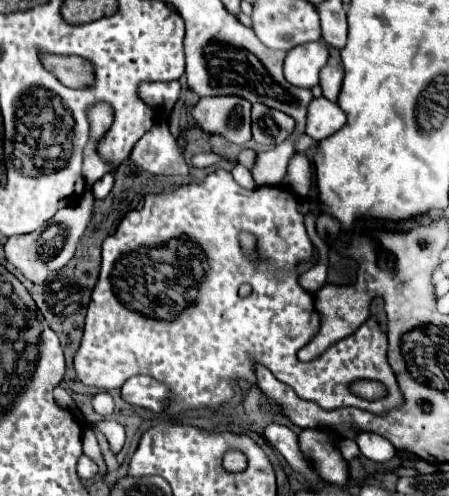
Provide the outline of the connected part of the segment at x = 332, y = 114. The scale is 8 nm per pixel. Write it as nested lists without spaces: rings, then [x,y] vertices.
[[[313,98],[307,110],[307,124],[305,134],[309,134],[313,140],[321,142],[329,136],[333,136],[339,128],[343,128],[347,116],[345,112],[327,98]]]

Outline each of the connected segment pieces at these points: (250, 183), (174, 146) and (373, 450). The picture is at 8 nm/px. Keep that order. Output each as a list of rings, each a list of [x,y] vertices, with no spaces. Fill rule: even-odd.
[[[235,164],[233,178],[237,180],[237,184],[239,184],[239,186],[243,186],[243,188],[247,188],[247,190],[255,190],[255,188],[257,188],[257,184],[255,184],[255,180],[253,180],[251,172],[249,172],[245,166],[241,166],[241,164]]]
[[[157,122],[133,148],[131,152],[133,166],[141,172],[151,174],[189,174],[189,166],[183,156],[183,148],[171,136],[167,122]]]
[[[359,430],[355,436],[355,442],[357,442],[361,454],[373,462],[387,462],[397,454],[395,446],[375,432]]]

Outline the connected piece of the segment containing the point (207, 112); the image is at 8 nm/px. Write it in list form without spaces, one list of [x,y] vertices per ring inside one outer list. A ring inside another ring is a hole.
[[[233,96],[199,100],[191,110],[195,124],[211,136],[221,136],[233,144],[251,140],[251,104]]]

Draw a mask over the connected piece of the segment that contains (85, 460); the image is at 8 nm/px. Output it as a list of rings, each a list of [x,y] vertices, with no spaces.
[[[81,456],[79,458],[79,464],[77,464],[77,472],[79,472],[79,476],[81,478],[93,478],[93,476],[97,476],[97,464],[89,458],[89,456]]]

